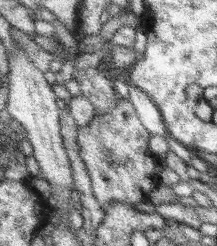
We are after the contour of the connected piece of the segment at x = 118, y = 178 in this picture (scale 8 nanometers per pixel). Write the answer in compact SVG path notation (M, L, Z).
M121 99L109 113L97 114L87 127L79 127L81 154L92 177L95 195L105 211L119 202L151 202L151 192L163 185L157 169L161 160L149 147L151 136L135 105L127 99Z

